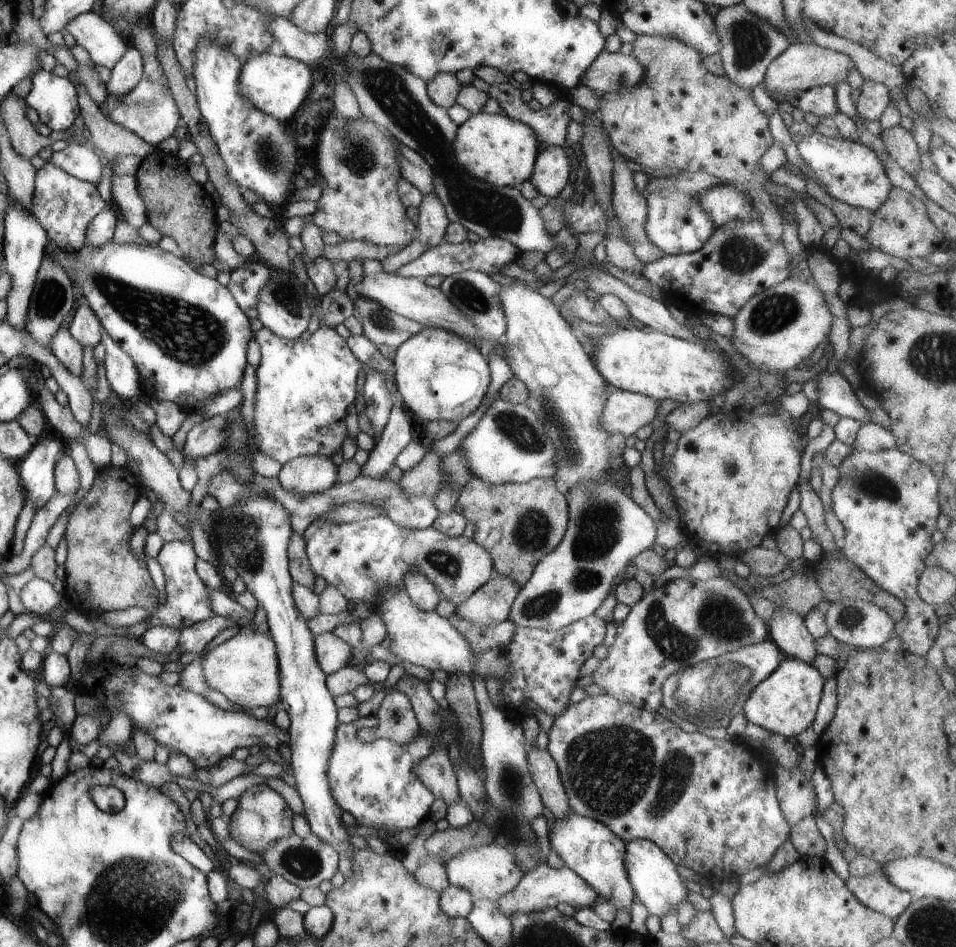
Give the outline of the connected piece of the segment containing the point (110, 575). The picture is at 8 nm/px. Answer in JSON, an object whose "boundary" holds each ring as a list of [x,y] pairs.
{"boundary":[[[111,465],[102,469],[92,488],[68,516],[64,534],[68,542],[68,557],[64,562],[66,580],[63,582],[66,592],[63,598],[88,618],[95,615],[96,611],[118,611],[128,608],[154,610],[159,606],[158,592],[146,570],[146,562],[140,560],[130,548],[134,526],[128,522],[128,518],[140,488],[134,476],[135,474],[128,470],[128,466]]]}

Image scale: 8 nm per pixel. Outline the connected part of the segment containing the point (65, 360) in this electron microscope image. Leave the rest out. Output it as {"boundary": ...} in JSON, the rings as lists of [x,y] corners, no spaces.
{"boundary":[[[58,328],[58,333],[52,338],[49,348],[74,376],[81,377],[84,370],[83,347],[70,335],[70,330]]]}

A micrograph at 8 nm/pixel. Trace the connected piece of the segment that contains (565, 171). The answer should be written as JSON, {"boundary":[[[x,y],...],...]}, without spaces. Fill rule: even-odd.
{"boundary":[[[548,146],[536,158],[532,182],[541,195],[558,197],[570,178],[572,154],[564,146]]]}

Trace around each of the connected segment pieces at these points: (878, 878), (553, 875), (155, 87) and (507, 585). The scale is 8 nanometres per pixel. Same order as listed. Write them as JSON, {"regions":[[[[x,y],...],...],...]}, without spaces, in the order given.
{"regions":[[[[884,870],[874,872],[869,876],[850,877],[846,880],[846,886],[850,888],[850,892],[854,894],[854,897],[869,910],[878,912],[879,914],[888,916],[894,920],[898,919],[898,916],[912,904],[915,900],[912,894],[903,892],[900,888],[897,888],[884,874]]],[[[540,862],[536,870],[530,870],[508,894],[504,894],[497,900],[500,912],[510,917],[518,912],[538,912],[544,908],[557,907],[558,904],[565,903],[574,906],[576,909],[592,907],[596,902],[596,892],[577,876],[570,868],[562,865],[562,868],[552,868],[547,862]]],[[[142,78],[142,80],[140,80],[128,94],[124,94],[124,96],[106,96],[104,108],[100,108],[100,112],[103,112],[115,124],[126,128],[126,130],[130,130],[130,132],[134,132],[138,138],[142,138],[142,140],[155,148],[163,141],[174,136],[178,122],[182,119],[180,110],[176,107],[176,102],[174,102],[170,88],[168,88],[168,82],[166,82],[166,86],[164,86],[164,84],[154,84],[154,82],[150,82],[148,78]]],[[[494,574],[493,578],[481,588],[478,588],[478,591],[474,592],[468,600],[458,604],[454,614],[458,614],[462,620],[466,620],[466,622],[470,622],[474,626],[496,626],[502,622],[509,621],[511,607],[520,590],[520,586],[514,580],[510,580],[508,576]]]]}

